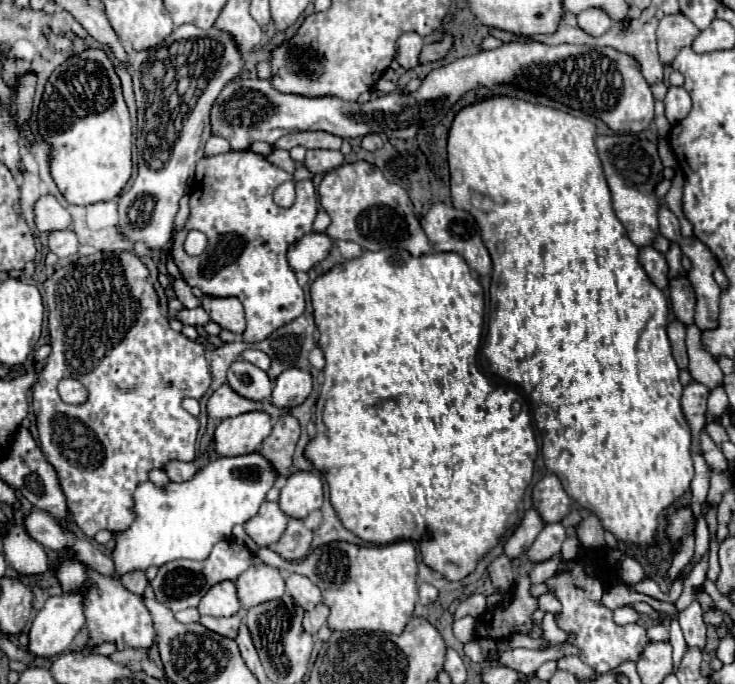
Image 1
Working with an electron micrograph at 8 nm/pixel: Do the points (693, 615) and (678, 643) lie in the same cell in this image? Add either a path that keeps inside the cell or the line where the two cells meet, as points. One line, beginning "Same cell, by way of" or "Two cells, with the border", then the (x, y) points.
Two cells, with the border (677, 616), (681, 629), (683, 630), (686, 646)

